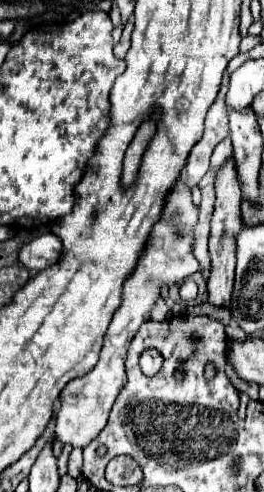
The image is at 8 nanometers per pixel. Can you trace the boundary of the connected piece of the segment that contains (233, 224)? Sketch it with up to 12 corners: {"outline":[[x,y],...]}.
{"outline":[[234,158],[216,172],[208,302],[228,306],[242,192]]}

